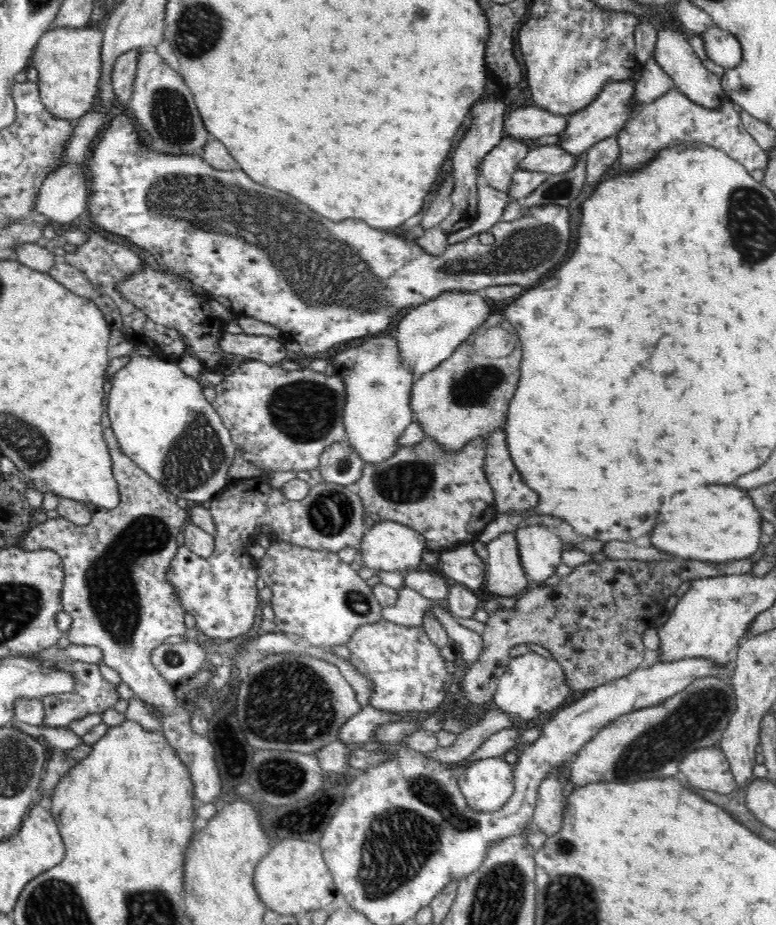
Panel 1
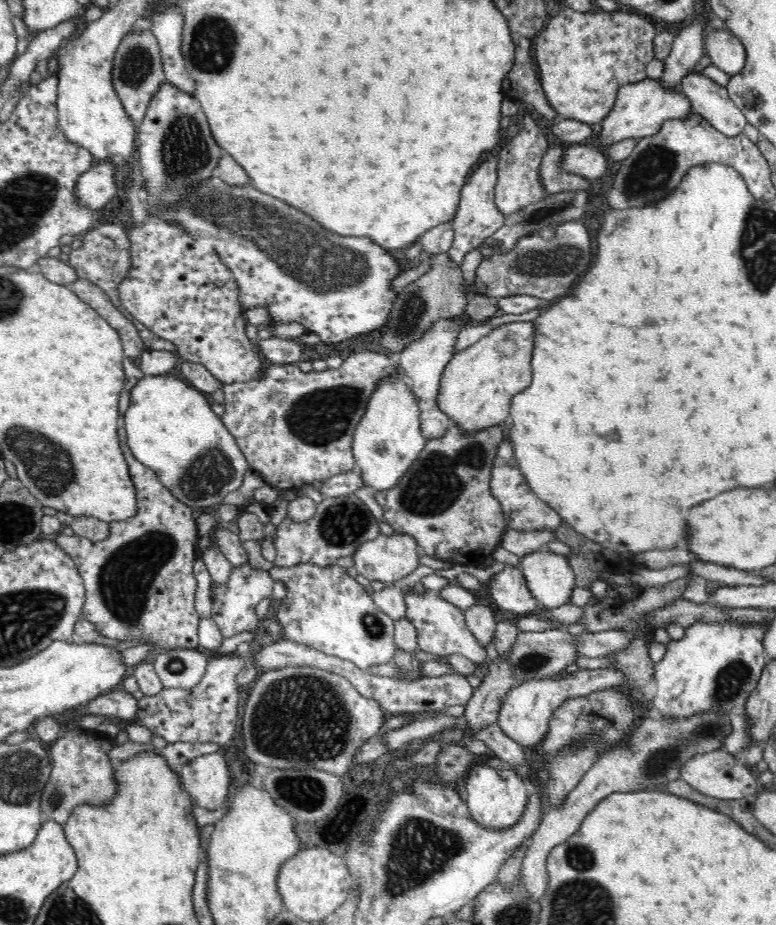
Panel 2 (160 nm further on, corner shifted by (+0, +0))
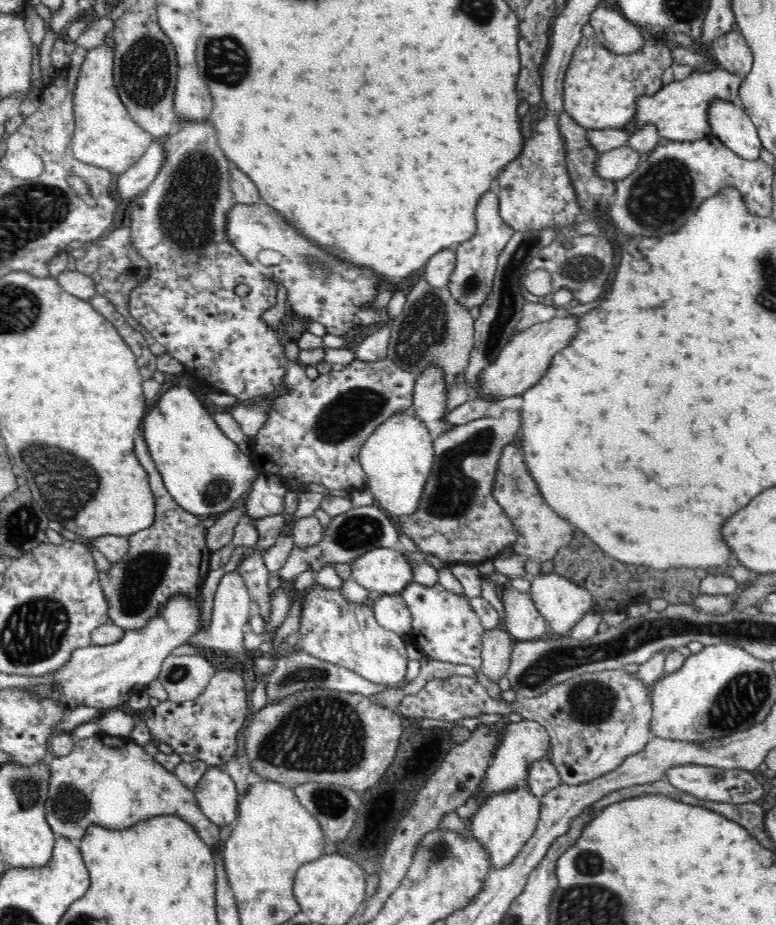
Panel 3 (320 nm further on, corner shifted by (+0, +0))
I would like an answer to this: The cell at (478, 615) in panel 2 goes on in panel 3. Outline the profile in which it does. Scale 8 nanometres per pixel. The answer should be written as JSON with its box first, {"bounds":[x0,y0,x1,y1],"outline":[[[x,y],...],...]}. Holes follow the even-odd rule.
{"bounds":[480,628,514,682],"outline":[[[484,628],[482,666],[480,670],[494,682],[498,682],[502,676],[507,676],[510,666],[510,656],[514,641],[504,628],[487,630]]]}

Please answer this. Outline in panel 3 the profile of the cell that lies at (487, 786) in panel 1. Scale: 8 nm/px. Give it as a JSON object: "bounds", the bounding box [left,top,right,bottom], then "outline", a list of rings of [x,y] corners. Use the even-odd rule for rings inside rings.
{"bounds":[470,787,540,869],"outline":[[[515,787],[514,790],[499,791],[484,798],[477,813],[470,818],[471,833],[478,843],[490,852],[490,869],[504,869],[521,854],[526,842],[534,834],[540,818],[540,798],[528,789]]]}

